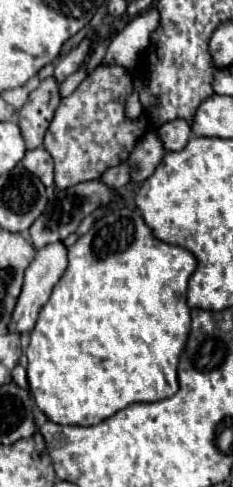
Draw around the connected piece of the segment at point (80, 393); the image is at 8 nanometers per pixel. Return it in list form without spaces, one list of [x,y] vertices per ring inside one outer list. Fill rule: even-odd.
[[[127,207],[113,209],[105,217],[97,219],[93,223],[93,227],[69,247],[69,265],[67,265],[63,277],[59,279],[59,283],[53,287],[49,301],[39,311],[39,319],[31,331],[31,343],[25,351],[25,355],[29,359],[27,379],[29,379],[33,399],[35,399],[37,407],[47,415],[49,421],[59,423],[59,425],[97,425],[97,423],[109,419],[111,415],[115,415],[117,411],[125,409],[131,403],[153,403],[153,401],[161,401],[161,399],[167,399],[177,393],[177,389],[179,389],[177,387],[177,363],[179,363],[179,355],[185,347],[189,327],[191,327],[191,313],[187,307],[185,293],[187,293],[187,281],[189,281],[191,273],[195,271],[195,265],[197,265],[197,261],[191,251],[187,251],[183,247],[167,245],[165,241],[159,241],[157,237],[153,237],[153,233],[151,233],[149,225],[143,221],[143,217],[137,211],[131,211]]]

